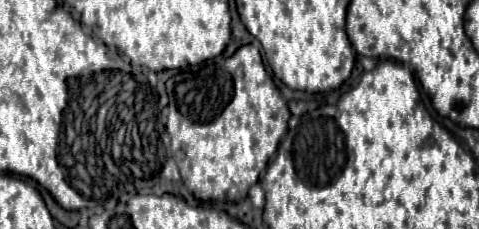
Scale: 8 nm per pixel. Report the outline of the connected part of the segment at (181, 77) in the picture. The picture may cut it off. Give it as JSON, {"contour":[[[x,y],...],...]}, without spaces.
{"contour":[[[243,45],[215,71],[209,61],[197,69],[171,75],[165,87],[169,95],[171,155],[185,187],[205,201],[245,199],[249,187],[259,181],[267,161],[275,155],[289,121],[289,107],[267,75],[259,49]]]}

